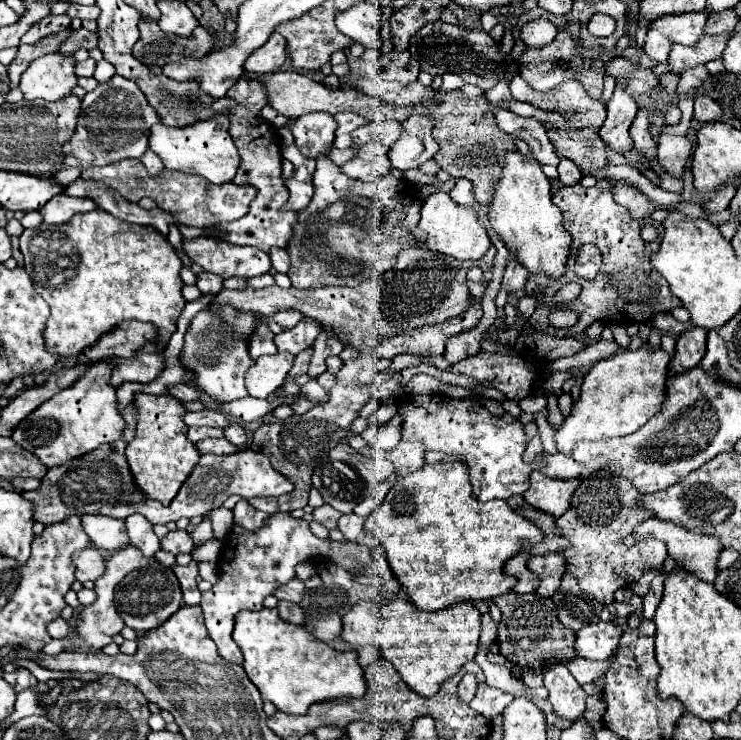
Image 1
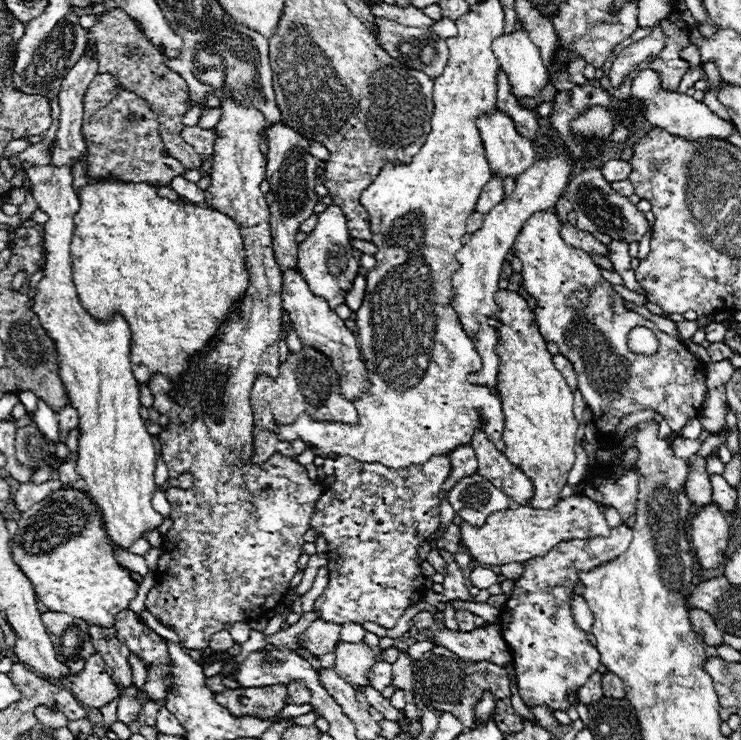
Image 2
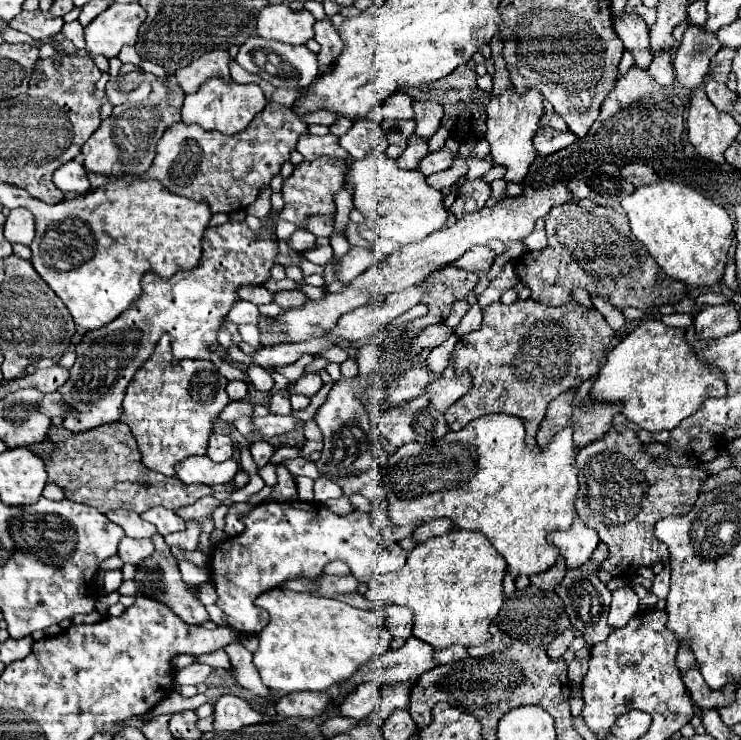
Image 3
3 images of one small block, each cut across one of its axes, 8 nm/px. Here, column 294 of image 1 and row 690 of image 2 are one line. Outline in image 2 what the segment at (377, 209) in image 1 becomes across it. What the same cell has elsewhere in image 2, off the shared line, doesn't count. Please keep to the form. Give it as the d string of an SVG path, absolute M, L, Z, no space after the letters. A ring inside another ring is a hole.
M284 684L266 688L236 688L214 694L214 700L228 708L236 718L256 716L260 720L268 720L278 716L288 704L288 688Z

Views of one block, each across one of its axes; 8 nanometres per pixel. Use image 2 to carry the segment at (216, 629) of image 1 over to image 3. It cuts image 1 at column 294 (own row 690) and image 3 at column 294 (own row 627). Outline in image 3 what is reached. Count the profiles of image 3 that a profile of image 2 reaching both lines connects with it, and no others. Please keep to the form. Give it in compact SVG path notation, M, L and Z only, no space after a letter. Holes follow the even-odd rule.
M292 500L292 502L262 502L248 516L242 516L240 520L246 526L244 532L216 544L210 556L210 566L212 566L212 582L218 592L216 606L226 612L230 626L242 634L258 634L268 624L268 612L258 608L254 600L258 598L258 594L278 588L288 578L320 576L328 562L342 560L350 566L358 582L368 584L370 578L374 578L376 574L400 572L408 558L408 552L400 548L398 542L388 542L380 538L380 532L372 526L372 518L368 512L354 510L346 516L338 516L330 512L324 504L318 504L318 502L308 504L308 502Z

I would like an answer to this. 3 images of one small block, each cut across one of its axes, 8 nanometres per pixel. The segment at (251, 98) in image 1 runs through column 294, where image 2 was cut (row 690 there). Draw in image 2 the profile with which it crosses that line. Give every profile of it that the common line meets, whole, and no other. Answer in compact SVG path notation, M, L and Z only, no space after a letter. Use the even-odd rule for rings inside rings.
M212 676L212 678L208 678L208 688L212 688L212 692L224 692L224 688L238 688L238 684L234 678Z

